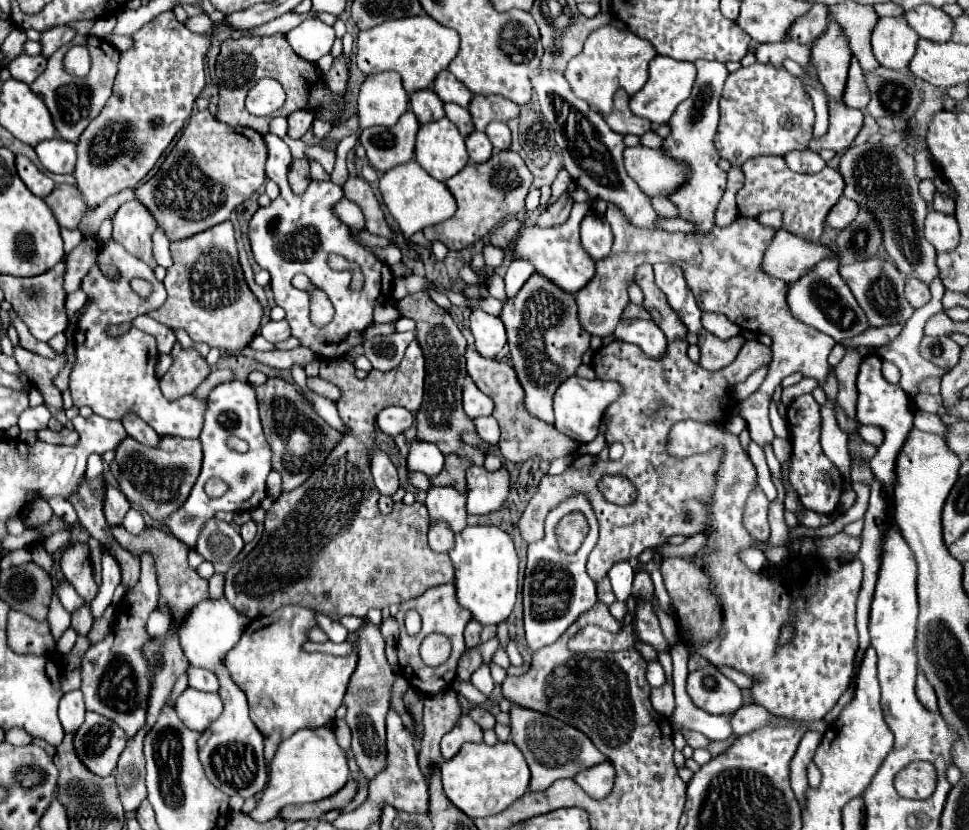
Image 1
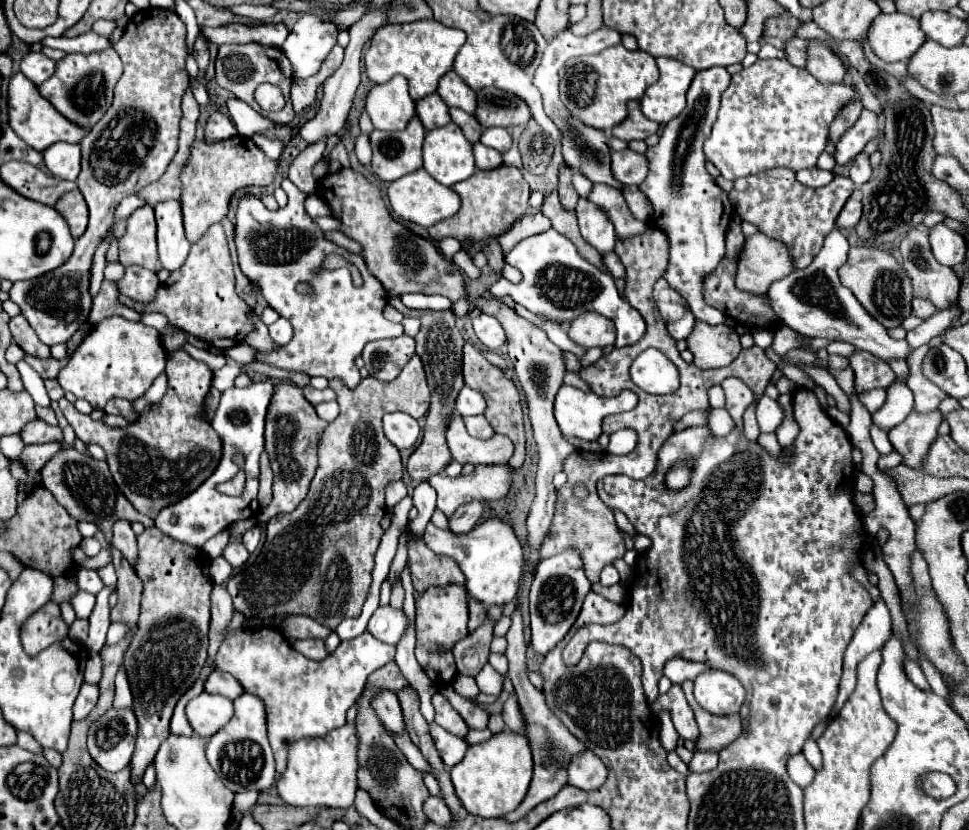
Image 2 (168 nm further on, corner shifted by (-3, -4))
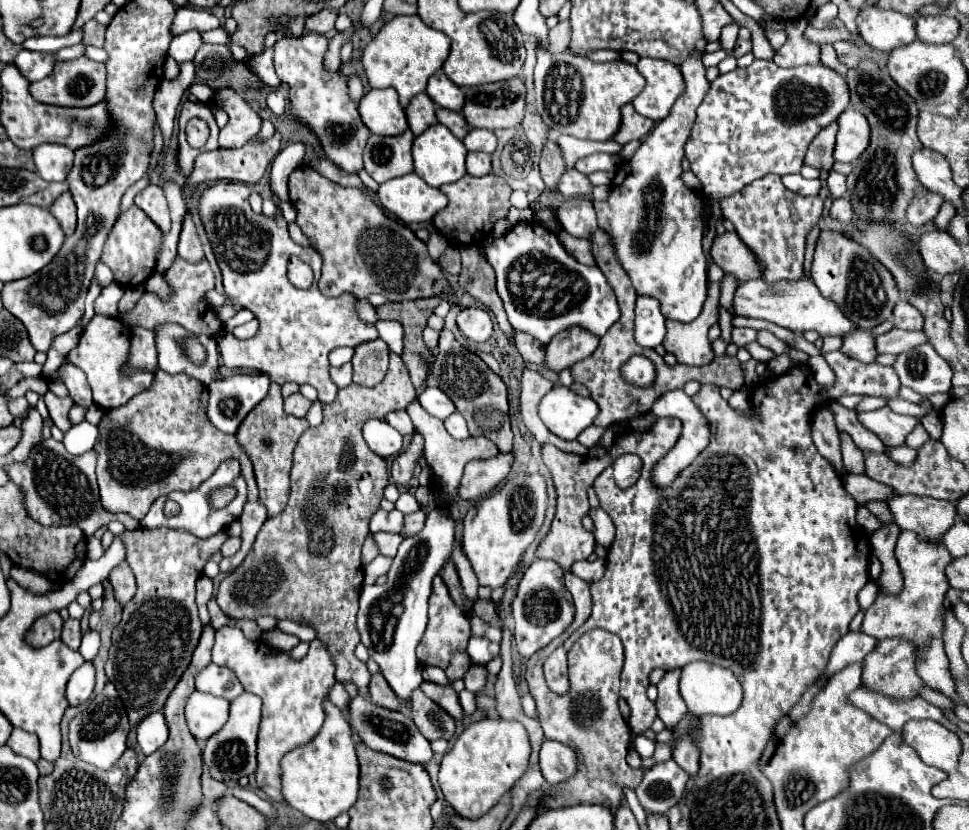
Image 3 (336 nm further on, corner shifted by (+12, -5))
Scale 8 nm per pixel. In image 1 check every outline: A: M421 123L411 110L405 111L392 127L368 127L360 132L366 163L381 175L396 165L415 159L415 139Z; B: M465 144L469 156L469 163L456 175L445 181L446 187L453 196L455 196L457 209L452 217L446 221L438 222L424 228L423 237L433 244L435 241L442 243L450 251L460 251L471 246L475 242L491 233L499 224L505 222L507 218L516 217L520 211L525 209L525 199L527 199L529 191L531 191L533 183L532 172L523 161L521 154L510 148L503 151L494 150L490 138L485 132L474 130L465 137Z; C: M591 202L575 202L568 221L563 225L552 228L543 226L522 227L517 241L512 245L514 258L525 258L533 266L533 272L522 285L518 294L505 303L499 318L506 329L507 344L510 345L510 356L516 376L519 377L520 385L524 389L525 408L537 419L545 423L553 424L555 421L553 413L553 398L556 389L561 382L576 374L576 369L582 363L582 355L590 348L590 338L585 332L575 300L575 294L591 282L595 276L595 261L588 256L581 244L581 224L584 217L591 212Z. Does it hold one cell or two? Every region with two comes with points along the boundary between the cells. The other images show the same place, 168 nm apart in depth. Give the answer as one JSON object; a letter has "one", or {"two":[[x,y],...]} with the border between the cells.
{"A":"one","B":{"two":[[495,150],[483,162],[470,161]]},"C":{"two":[[534,271],[547,277],[564,291],[574,294]]}}

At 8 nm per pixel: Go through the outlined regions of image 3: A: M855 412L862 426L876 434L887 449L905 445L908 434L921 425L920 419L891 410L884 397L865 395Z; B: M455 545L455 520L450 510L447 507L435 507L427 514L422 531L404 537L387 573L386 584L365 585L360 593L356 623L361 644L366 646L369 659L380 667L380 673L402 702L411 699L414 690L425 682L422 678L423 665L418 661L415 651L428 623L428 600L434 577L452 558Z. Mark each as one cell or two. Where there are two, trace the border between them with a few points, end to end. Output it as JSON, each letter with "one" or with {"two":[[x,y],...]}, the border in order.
{"A":{"two":[[886,405],[872,410],[858,413]]},"B":"one"}

